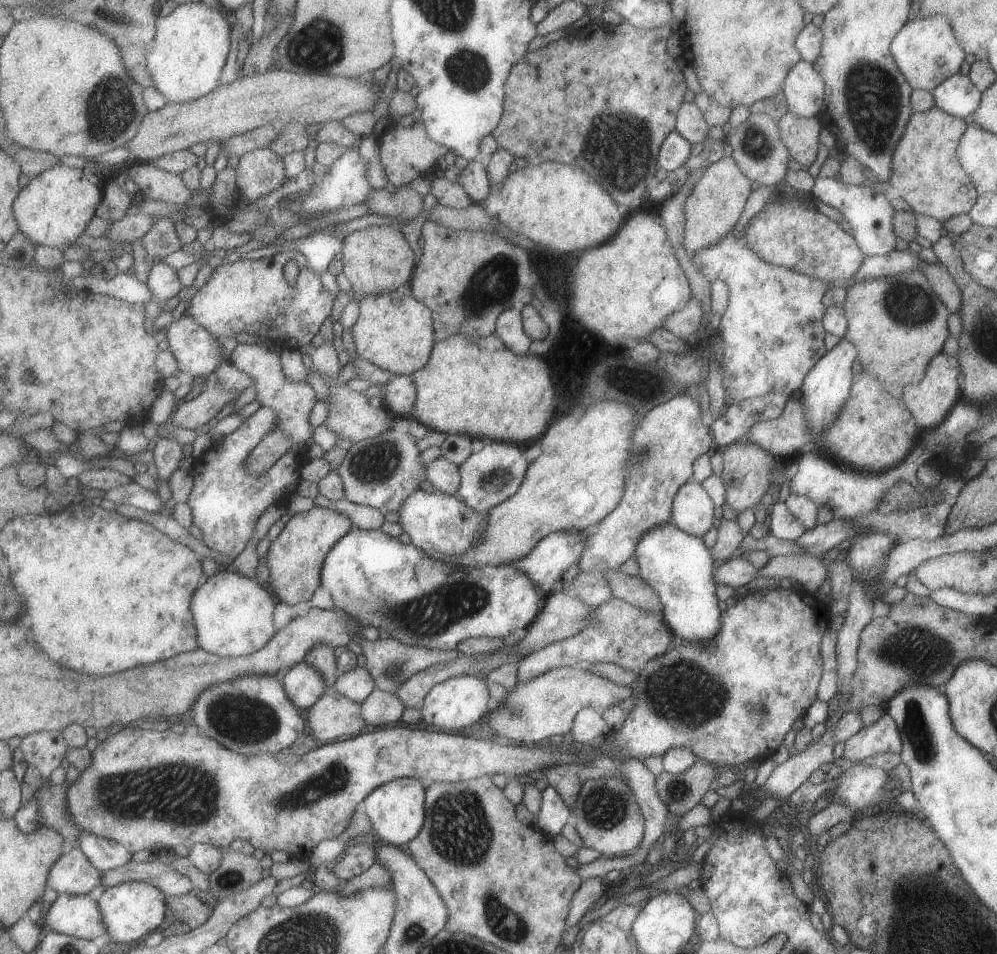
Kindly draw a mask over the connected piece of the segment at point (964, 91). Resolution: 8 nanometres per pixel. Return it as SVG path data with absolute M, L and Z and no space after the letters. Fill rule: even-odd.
M961 73L950 76L930 92L940 110L966 120L972 117L981 102L980 90L972 83L969 76L963 76Z

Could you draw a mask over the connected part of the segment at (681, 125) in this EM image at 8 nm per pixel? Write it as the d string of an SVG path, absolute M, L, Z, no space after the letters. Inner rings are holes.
M684 101L684 104L678 110L675 130L681 136L684 136L684 139L688 140L690 145L693 145L695 143L704 143L709 129L710 126L704 119L700 108L694 102Z

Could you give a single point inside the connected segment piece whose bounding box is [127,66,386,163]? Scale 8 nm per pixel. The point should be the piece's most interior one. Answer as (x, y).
(277, 97)

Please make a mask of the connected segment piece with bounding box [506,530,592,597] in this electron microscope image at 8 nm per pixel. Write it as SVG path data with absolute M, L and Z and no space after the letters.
M574 530L574 532L556 532L552 534L552 536L548 536L548 538L544 538L544 542L540 542L540 546L536 546L536 550L532 550L532 554L528 554L526 558L516 560L516 562L506 565L513 565L516 566L516 568L520 568L523 572L528 572L530 578L536 582L536 586L548 597L552 593L557 592L564 574L574 566L574 563L578 564L579 562L580 564L582 562L584 550L588 548L588 538L590 538L590 534L592 534L592 530L584 530L584 532L580 532L580 530Z

